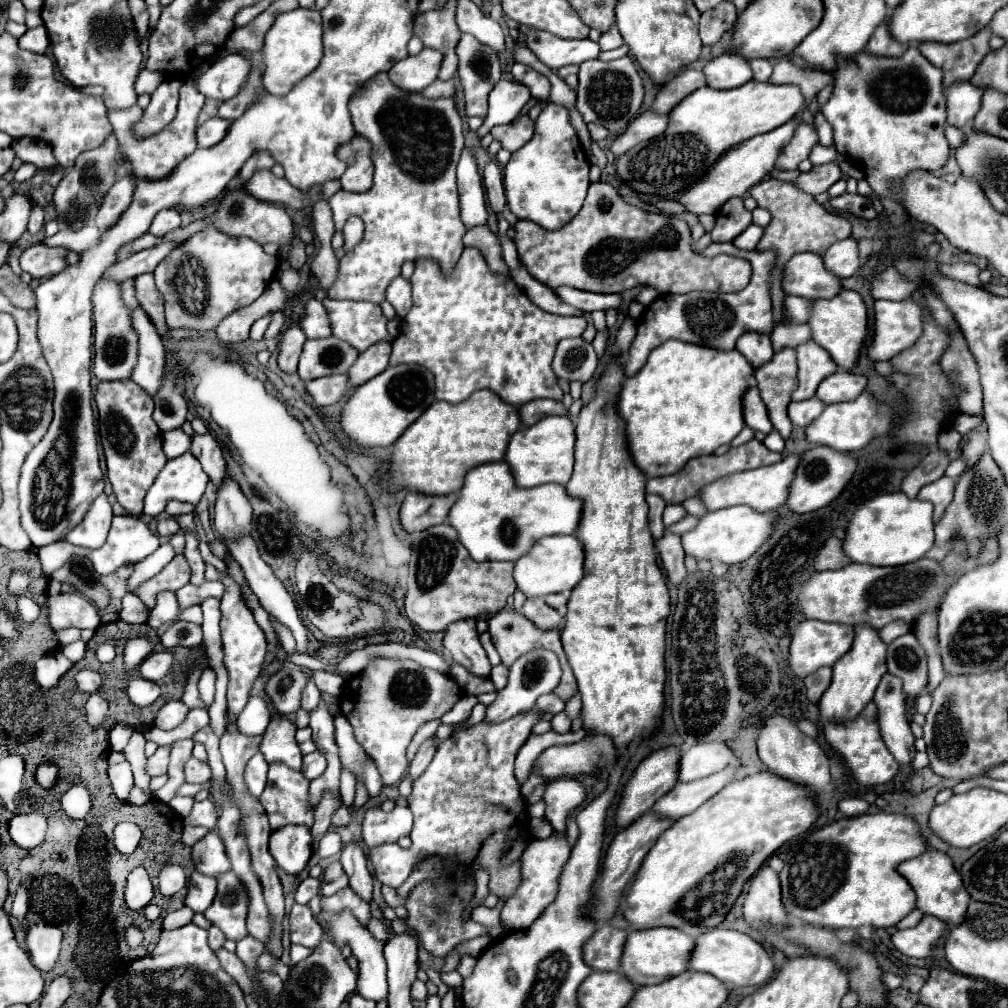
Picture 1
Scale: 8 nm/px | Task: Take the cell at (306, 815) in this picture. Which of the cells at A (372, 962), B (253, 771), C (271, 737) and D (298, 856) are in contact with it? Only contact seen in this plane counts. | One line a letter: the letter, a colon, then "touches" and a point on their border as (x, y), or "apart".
A: apart
B: touches (265, 782)
C: touches (286, 764)
D: touches (291, 823)

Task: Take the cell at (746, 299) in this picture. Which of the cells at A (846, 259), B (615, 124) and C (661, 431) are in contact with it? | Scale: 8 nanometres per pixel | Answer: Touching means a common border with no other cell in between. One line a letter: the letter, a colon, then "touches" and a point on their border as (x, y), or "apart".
A: apart
B: apart
C: touches (684, 342)

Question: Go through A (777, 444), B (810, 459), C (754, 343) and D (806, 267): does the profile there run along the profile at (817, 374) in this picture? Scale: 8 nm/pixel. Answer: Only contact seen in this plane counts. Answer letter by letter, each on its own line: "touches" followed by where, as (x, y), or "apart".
A: apart
B: apart
C: apart
D: apart

